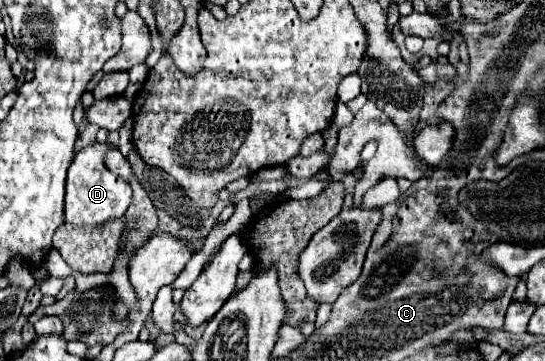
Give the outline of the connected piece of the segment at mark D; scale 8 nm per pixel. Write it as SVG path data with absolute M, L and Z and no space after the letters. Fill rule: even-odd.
M93 143L81 149L69 171L67 171L67 193L65 193L65 223L73 225L89 225L89 223L105 223L115 217L121 217L131 205L131 187L123 177L117 177L105 169L103 155L109 149L109 143Z

